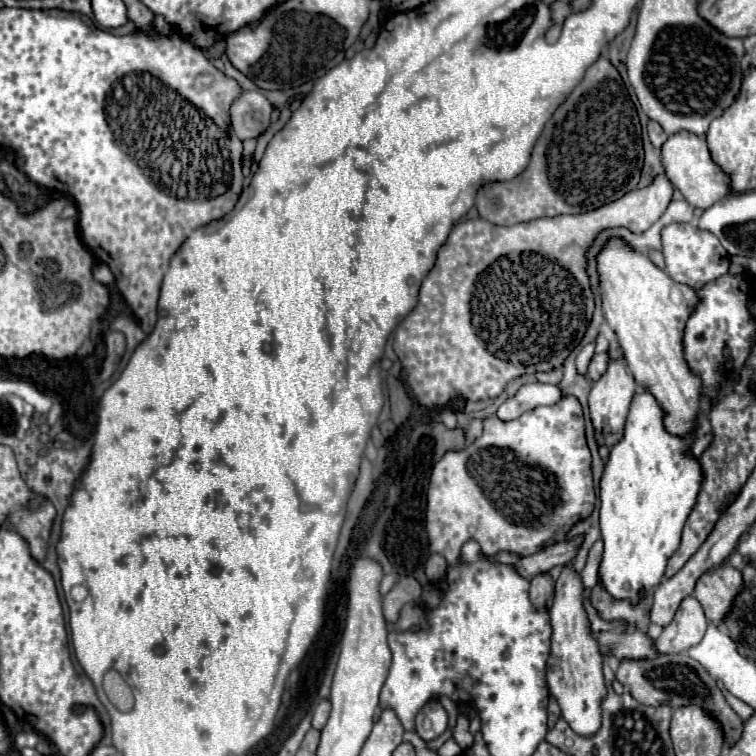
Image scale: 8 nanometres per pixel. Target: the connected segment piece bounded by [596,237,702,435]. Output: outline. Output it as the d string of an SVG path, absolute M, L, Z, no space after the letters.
M610 237L602 251L596 257L598 277L600 277L600 293L602 293L602 309L608 325L618 335L618 341L624 349L628 369L636 377L636 383L648 389L666 411L664 425L674 435L686 435L696 427L696 419L700 413L700 379L694 377L682 357L682 331L688 315L694 309L696 295L694 289L672 281L660 267L656 267L646 253L630 247L622 237Z

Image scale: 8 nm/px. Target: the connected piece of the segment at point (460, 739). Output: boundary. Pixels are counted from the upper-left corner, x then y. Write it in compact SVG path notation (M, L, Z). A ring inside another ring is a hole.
M460 715L458 721L456 721L454 741L456 741L462 749L466 749L466 747L472 745L472 733L468 731L468 717L464 717L464 715Z

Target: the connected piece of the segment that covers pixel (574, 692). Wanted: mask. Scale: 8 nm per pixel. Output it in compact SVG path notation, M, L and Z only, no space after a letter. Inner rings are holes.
M562 569L560 579L556 581L554 601L550 605L550 657L546 663L546 683L550 693L556 697L562 717L578 735L594 735L600 727L600 701L606 695L604 677L602 677L602 655L598 653L598 645L592 639L592 631L588 629L588 619L582 607L582 583L580 575Z

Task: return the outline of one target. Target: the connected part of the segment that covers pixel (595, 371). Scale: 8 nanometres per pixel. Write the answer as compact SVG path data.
M602 353L602 355L594 355L590 365L588 365L588 377L592 381L598 381L602 377L602 373L606 371L606 363L608 363L608 355Z

